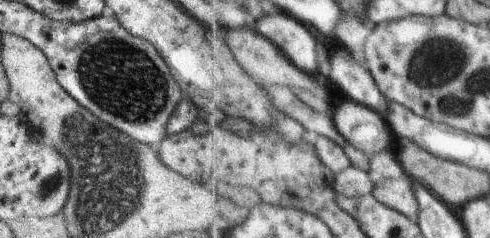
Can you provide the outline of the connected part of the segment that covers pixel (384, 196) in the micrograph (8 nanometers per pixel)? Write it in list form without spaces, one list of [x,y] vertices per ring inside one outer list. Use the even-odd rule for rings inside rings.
[[[410,178],[383,179],[376,183],[371,195],[376,196],[383,204],[411,217],[413,221],[419,220],[419,202]]]

